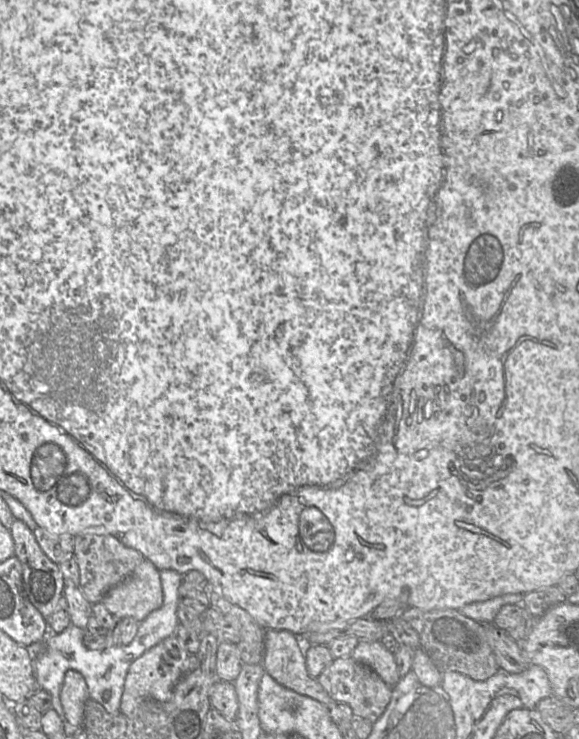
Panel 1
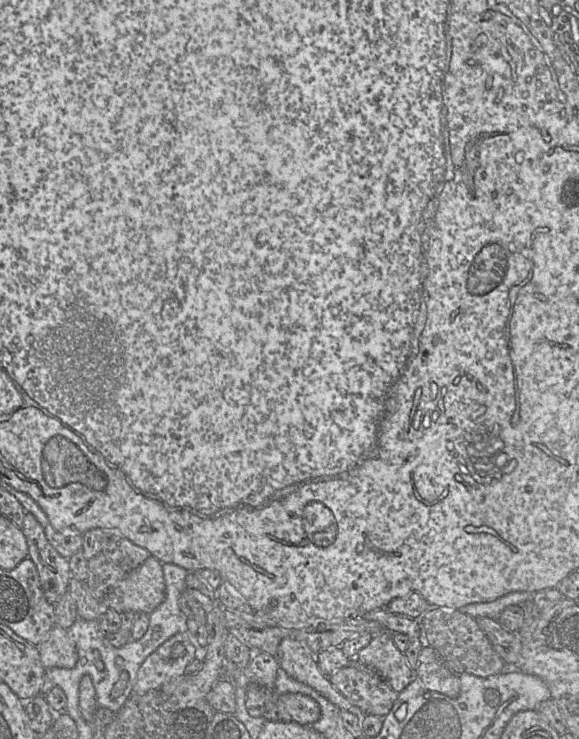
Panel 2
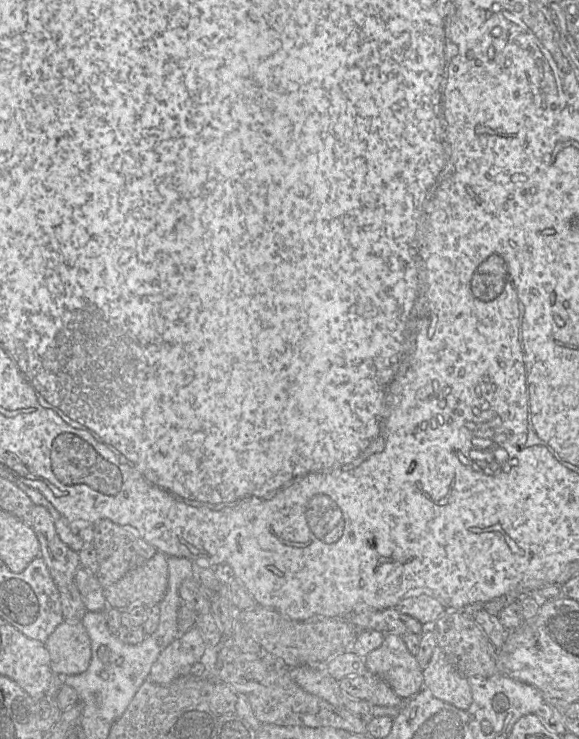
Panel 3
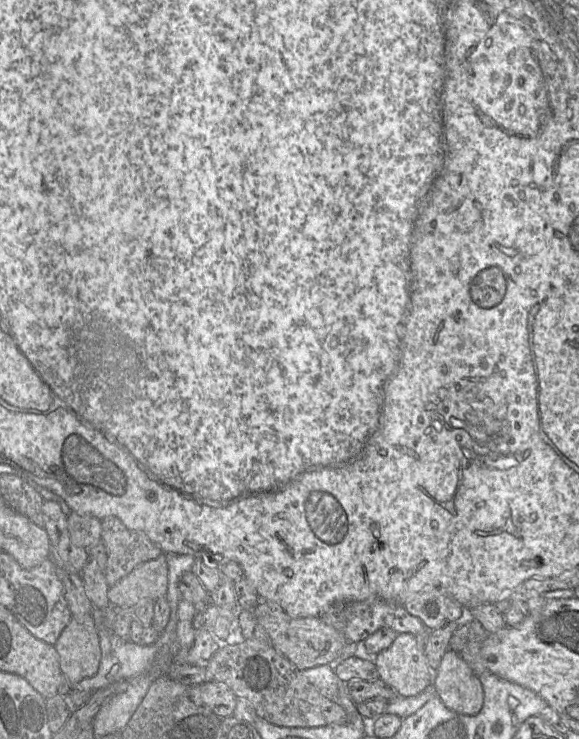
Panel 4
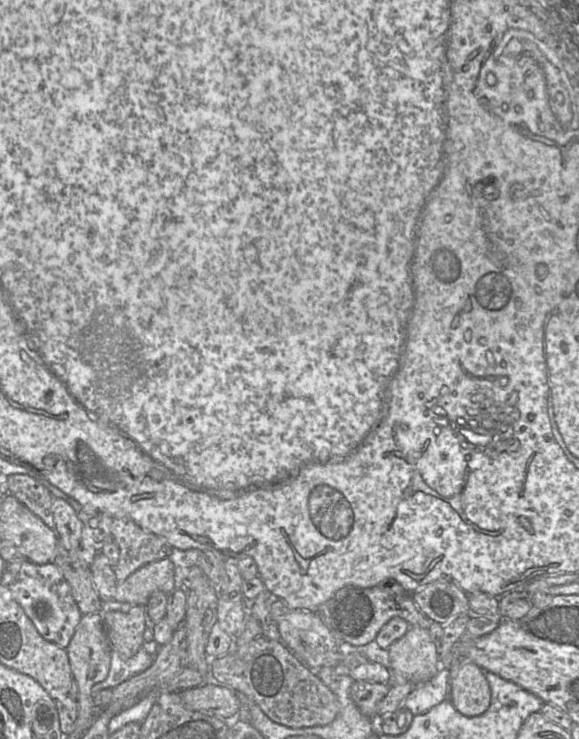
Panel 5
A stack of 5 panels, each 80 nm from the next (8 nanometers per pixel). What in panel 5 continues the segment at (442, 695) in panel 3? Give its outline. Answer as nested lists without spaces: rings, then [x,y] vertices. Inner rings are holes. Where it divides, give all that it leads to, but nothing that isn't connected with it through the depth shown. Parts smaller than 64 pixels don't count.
[[[467,661],[455,662],[449,669],[448,699],[464,716],[483,715],[491,703],[491,689],[485,672]]]

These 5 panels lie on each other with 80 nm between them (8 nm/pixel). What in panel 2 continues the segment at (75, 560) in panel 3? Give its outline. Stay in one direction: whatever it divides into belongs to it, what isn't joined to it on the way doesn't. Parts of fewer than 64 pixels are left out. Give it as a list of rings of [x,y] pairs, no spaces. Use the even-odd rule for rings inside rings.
[[[30,512],[18,525],[27,540],[28,557],[36,565],[41,588],[49,603],[57,605],[68,590],[70,582],[69,558],[61,556],[49,543],[46,528]]]

